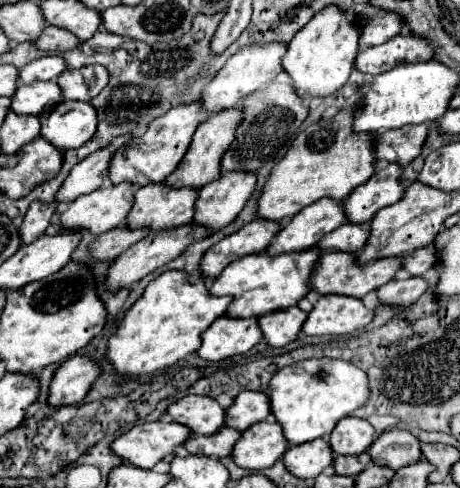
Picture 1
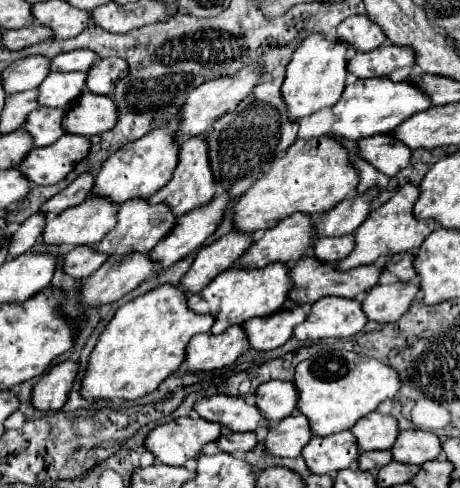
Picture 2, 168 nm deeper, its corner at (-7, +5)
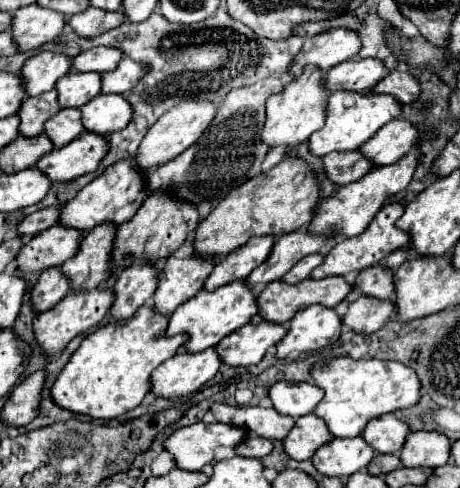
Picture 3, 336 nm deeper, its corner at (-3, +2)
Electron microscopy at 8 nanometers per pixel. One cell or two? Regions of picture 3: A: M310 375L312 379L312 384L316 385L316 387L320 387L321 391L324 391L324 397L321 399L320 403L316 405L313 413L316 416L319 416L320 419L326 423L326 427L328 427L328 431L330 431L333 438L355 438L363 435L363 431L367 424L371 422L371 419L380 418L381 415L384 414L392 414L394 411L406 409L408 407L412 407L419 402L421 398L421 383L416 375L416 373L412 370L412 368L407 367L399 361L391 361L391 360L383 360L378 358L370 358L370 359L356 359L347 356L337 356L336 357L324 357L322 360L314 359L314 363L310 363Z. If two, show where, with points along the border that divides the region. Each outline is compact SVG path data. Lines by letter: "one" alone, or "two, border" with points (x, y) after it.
A: one

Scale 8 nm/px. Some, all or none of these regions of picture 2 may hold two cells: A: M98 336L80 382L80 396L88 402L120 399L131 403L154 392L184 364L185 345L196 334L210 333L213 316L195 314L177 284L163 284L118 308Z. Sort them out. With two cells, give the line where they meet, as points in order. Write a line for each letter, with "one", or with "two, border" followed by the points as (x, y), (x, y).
A: one

